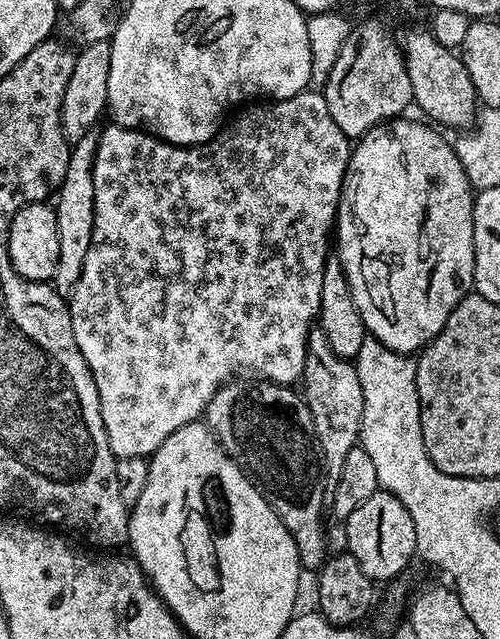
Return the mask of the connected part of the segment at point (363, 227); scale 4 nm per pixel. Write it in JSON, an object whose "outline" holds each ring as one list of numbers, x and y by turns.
{"outline":[[421,121,407,122,405,126,408,128,410,137,408,143,410,147,394,147,398,157,376,157,376,153,372,149,376,149,376,145,370,145,366,149,352,149,350,159,346,162,346,178,342,180,342,197,338,205,338,217,336,220,336,255,342,264,342,269,346,273,346,280,350,283,350,291,354,295,354,304,358,306,358,312,362,315,362,324,366,326,367,332,373,338,391,347,393,351,403,353,418,353,426,344,432,342,440,333,440,329,444,329,444,321,448,321,448,317,452,313,452,309,456,309,456,305,464,296,471,294,474,285,474,200,476,191,469,182,467,182,466,169,461,163,455,148,441,135,441,130,435,129,429,122]]}

